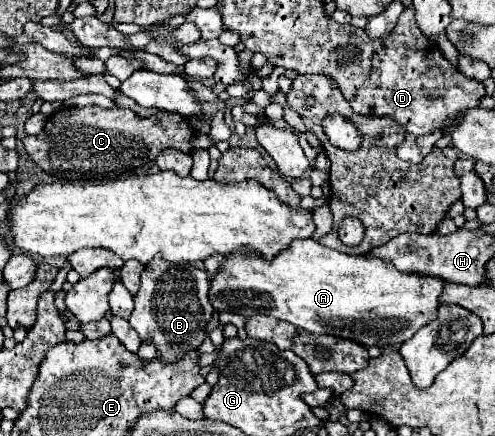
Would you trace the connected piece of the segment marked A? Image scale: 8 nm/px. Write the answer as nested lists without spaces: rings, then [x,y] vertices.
[[[305,238],[295,240],[287,250],[281,250],[271,262],[265,258],[255,258],[255,254],[229,254],[219,272],[211,278],[209,300],[217,312],[235,312],[251,318],[255,314],[273,316],[277,320],[291,322],[293,326],[315,332],[315,334],[333,334],[341,338],[355,340],[363,346],[379,344],[383,348],[391,344],[401,344],[411,338],[421,326],[435,318],[439,308],[439,294],[443,290],[441,278],[417,276],[413,272],[401,272],[393,264],[387,264],[379,258],[355,258],[349,254],[341,254],[337,250],[325,248],[319,242]]]

